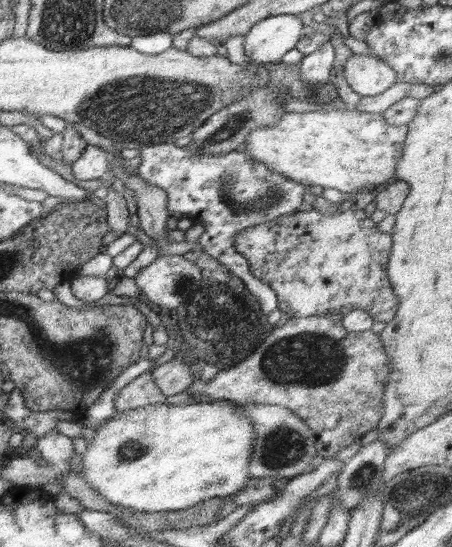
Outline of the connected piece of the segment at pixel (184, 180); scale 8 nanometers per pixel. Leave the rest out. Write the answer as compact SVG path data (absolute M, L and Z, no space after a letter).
M162 143L141 148L137 155L141 159L141 164L136 168L137 175L167 192L170 215L177 211L194 221L202 218L205 231L198 243L203 251L243 280L259 302L262 313L268 315L277 309L278 295L275 290L251 273L247 258L233 245L233 236L245 228L297 212L309 187L269 169L261 161L255 161L249 153L240 150L219 155L199 155L187 151L187 147Z

